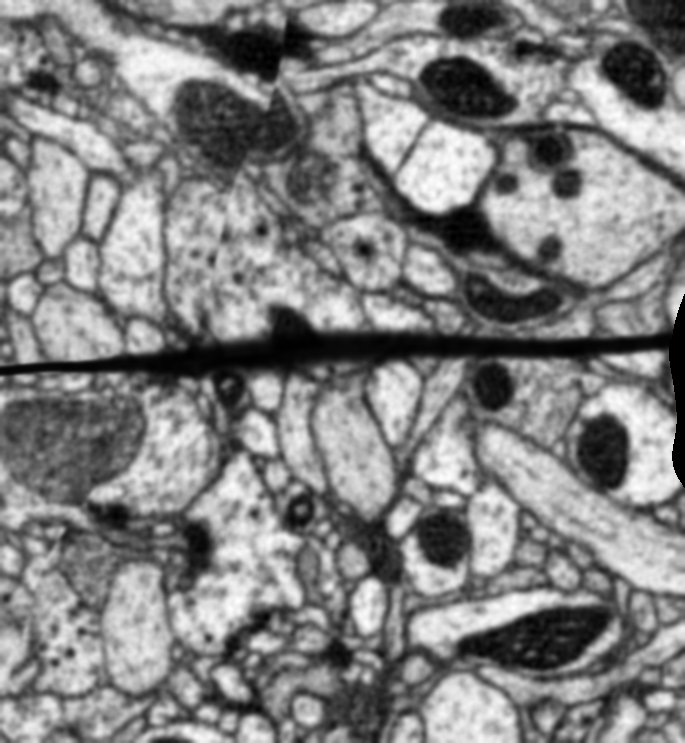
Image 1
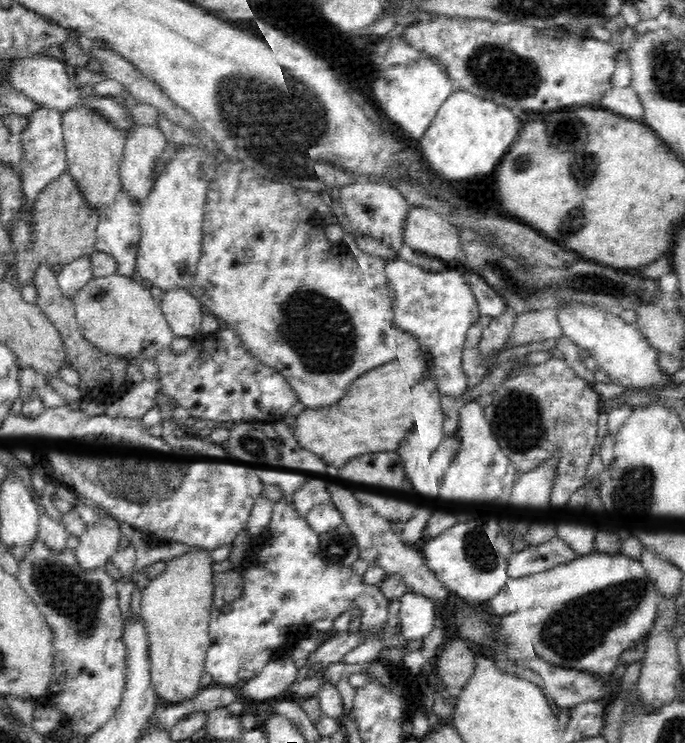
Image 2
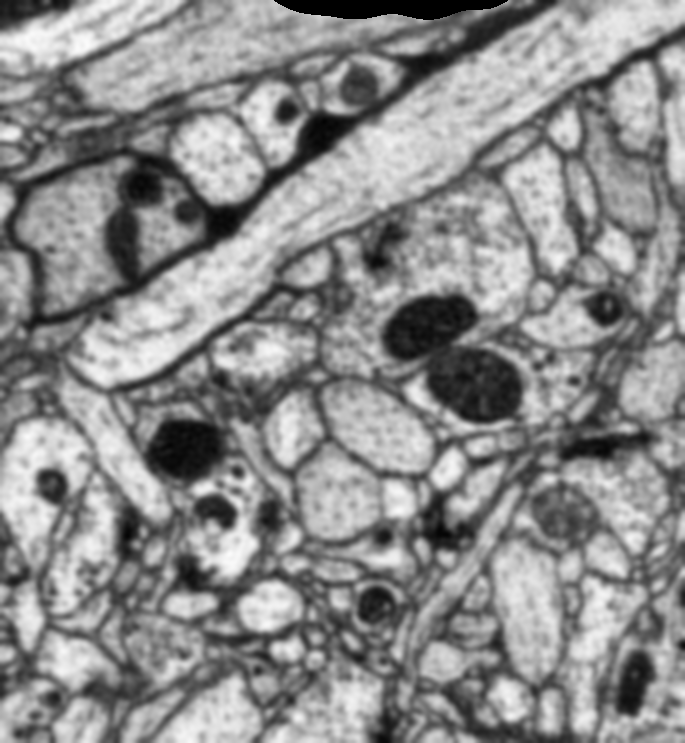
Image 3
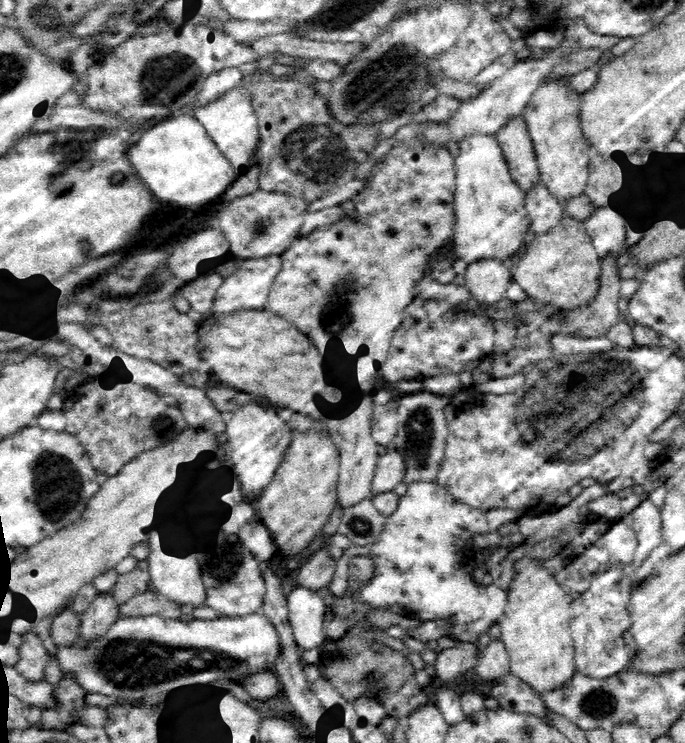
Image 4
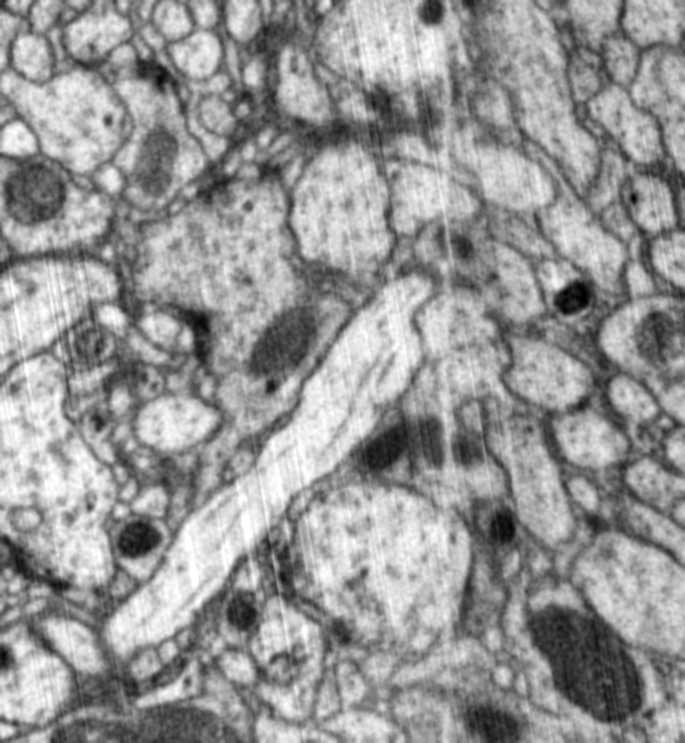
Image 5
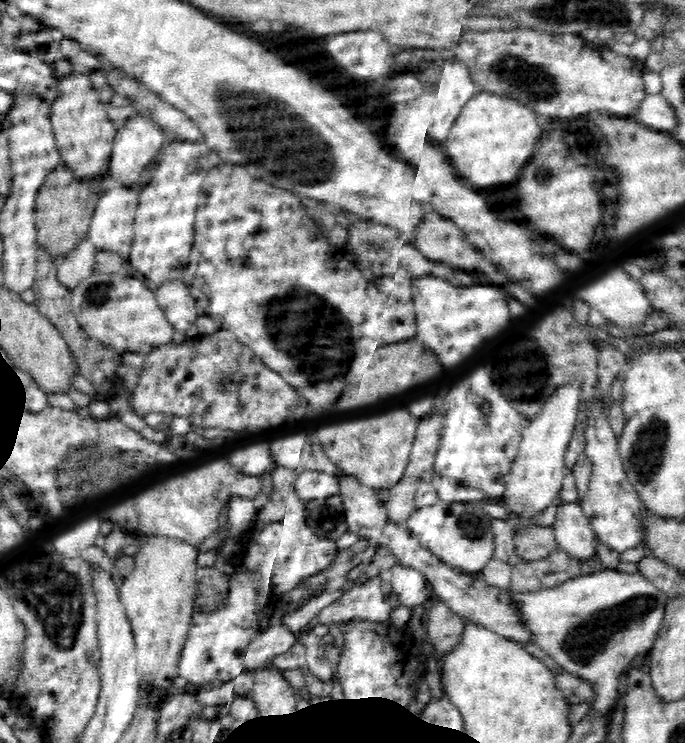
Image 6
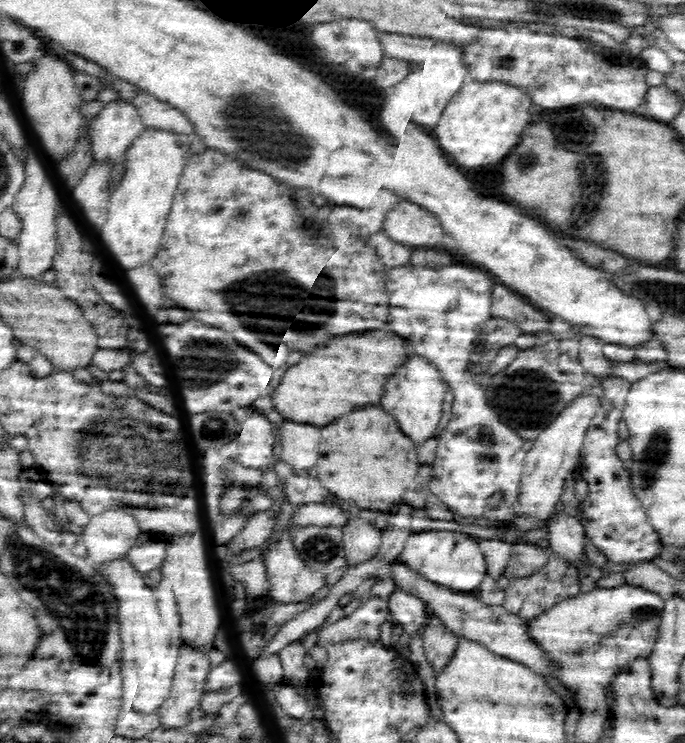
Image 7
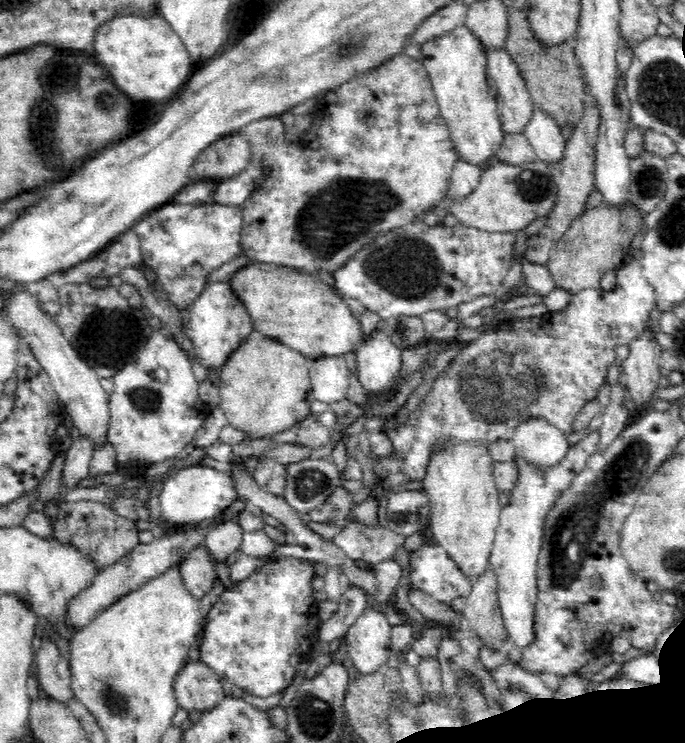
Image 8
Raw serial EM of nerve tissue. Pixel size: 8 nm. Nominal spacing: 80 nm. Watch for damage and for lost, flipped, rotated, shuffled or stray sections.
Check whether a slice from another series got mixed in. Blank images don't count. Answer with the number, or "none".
5

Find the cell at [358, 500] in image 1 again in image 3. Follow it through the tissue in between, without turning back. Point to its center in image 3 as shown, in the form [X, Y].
[338, 497]

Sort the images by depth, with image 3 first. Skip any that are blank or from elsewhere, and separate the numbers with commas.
3, 8, 7, 6, 2, 1, 4

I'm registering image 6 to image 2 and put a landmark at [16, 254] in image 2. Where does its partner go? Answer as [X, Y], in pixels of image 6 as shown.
[9, 252]

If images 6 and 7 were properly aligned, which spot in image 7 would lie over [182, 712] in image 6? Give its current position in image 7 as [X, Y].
[225, 684]

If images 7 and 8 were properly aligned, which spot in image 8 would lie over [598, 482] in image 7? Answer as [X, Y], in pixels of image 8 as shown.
[40, 424]

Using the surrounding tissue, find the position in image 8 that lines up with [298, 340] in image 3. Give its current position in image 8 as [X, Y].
[223, 226]

